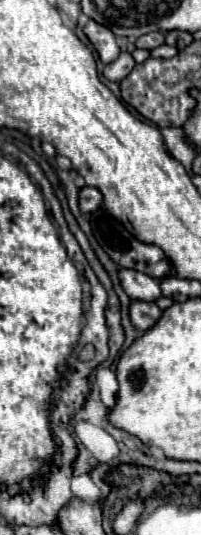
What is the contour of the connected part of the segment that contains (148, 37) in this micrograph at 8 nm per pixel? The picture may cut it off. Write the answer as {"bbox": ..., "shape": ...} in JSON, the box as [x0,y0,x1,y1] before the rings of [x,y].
{"bbox":[136,33,164,49],"shape":[[[146,33],[142,37],[136,39],[136,47],[140,49],[154,49],[154,47],[160,47],[164,43],[164,35],[162,33]]]}

